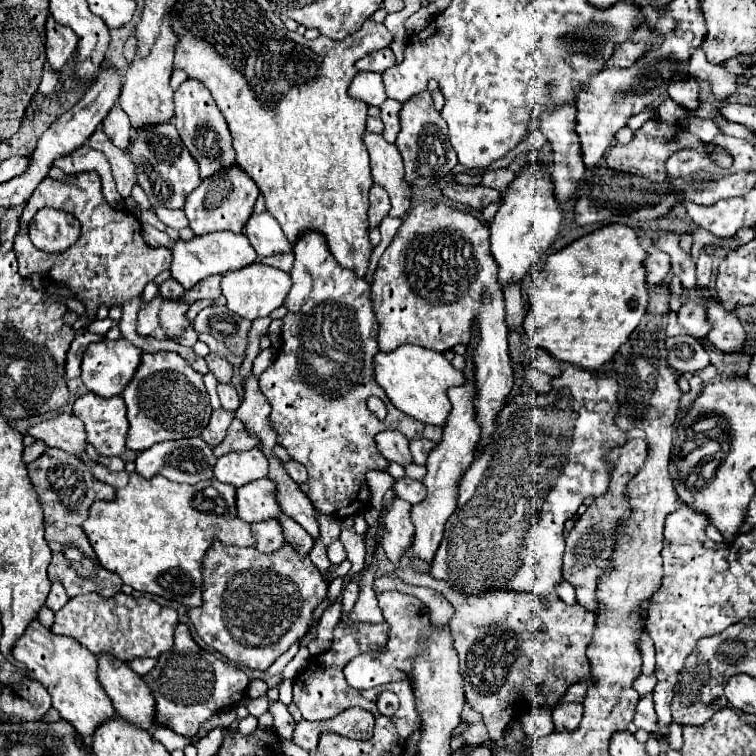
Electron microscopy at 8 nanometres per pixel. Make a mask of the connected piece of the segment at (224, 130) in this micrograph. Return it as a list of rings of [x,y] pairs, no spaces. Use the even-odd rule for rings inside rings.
[[[187,78],[175,90],[173,102],[175,102],[175,128],[179,130],[179,136],[181,136],[183,144],[187,146],[187,150],[191,152],[191,156],[197,160],[197,164],[201,168],[201,178],[207,178],[207,176],[215,174],[217,170],[235,164],[235,150],[231,144],[229,128],[227,128],[227,122],[225,122],[221,110],[215,104],[211,92],[199,80]]]

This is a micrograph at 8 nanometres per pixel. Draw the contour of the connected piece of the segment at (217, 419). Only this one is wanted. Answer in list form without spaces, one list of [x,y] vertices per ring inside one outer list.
[[[223,408],[215,410],[213,416],[211,416],[211,420],[209,420],[209,424],[207,424],[207,428],[201,432],[201,438],[211,448],[215,448],[219,442],[223,442],[225,432],[227,432],[227,428],[229,428],[229,424],[231,424],[233,418],[235,418],[235,414],[229,412],[229,410],[223,410]]]

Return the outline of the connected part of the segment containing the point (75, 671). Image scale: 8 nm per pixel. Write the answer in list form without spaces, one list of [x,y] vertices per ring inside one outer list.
[[[33,620],[25,634],[15,642],[13,658],[25,664],[29,674],[43,684],[53,698],[53,708],[63,720],[73,722],[79,736],[93,736],[99,724],[117,716],[111,698],[105,694],[97,678],[97,656],[79,646],[79,642],[65,636],[55,636],[49,628],[43,628],[39,620]]]

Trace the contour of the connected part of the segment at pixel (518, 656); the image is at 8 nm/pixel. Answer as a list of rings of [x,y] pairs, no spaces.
[[[411,574],[407,582],[439,590],[455,608],[449,624],[461,660],[465,700],[483,716],[493,742],[519,714],[535,706],[553,706],[571,684],[589,680],[585,648],[595,630],[595,614],[581,604],[567,606],[557,594],[541,596],[515,590],[463,594],[431,578],[431,574]]]

